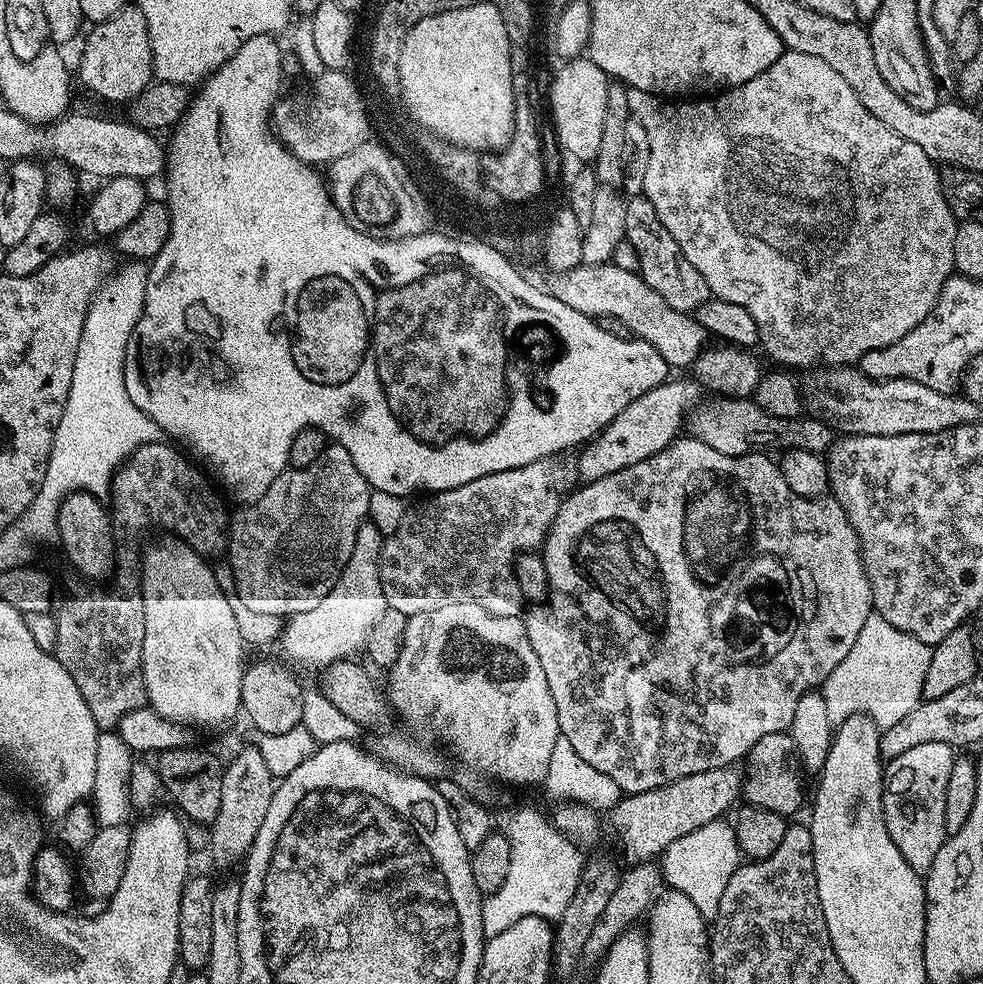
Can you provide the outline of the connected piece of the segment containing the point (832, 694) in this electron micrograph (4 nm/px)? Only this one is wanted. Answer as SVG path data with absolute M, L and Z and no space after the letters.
M875 614L866 618L866 626L858 633L858 642L850 649L850 654L838 662L838 667L822 686L826 698L826 714L830 714L833 725L841 724L846 718L867 714L883 730L894 726L894 722L902 722L910 710L914 710L922 702L923 683L926 681L926 670L930 670L932 648L926 642L918 642L910 634L898 630L898 626L890 626L886 618Z

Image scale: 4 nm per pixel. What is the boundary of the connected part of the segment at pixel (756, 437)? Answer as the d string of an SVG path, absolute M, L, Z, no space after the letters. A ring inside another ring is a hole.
M708 398L697 404L688 413L686 432L691 439L706 442L710 450L718 450L718 454L730 454L731 456L745 456L751 452L772 454L775 453L775 448L827 453L834 443L833 429L819 418L808 419L812 420L774 418L774 414L766 414L766 410L756 405L755 399L752 398L743 400Z

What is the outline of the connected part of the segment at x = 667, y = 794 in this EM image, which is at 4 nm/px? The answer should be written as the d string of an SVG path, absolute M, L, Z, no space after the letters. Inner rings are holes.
M736 766L690 774L686 778L678 778L678 782L673 784L625 795L610 810L612 828L616 831L625 865L655 861L676 839L731 813L737 803L735 800L739 801L741 796L742 772Z

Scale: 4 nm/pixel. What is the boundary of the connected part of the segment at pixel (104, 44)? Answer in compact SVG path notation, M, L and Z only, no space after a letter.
M128 3L126 7L122 10L118 10L118 14L114 14L110 18L106 18L106 22L102 22L101 24L93 24L91 25L90 31L92 33L89 34L88 37L85 35L83 37L84 40L84 49L80 52L80 76L78 72L78 80L85 84L86 87L89 88L90 91L93 92L96 96L101 96L104 100L124 100L123 102L132 101L138 94L142 94L142 90L146 90L148 85L153 83L154 77L152 74L152 51L150 50L150 30L146 30L146 18L142 14L142 10L135 3Z

